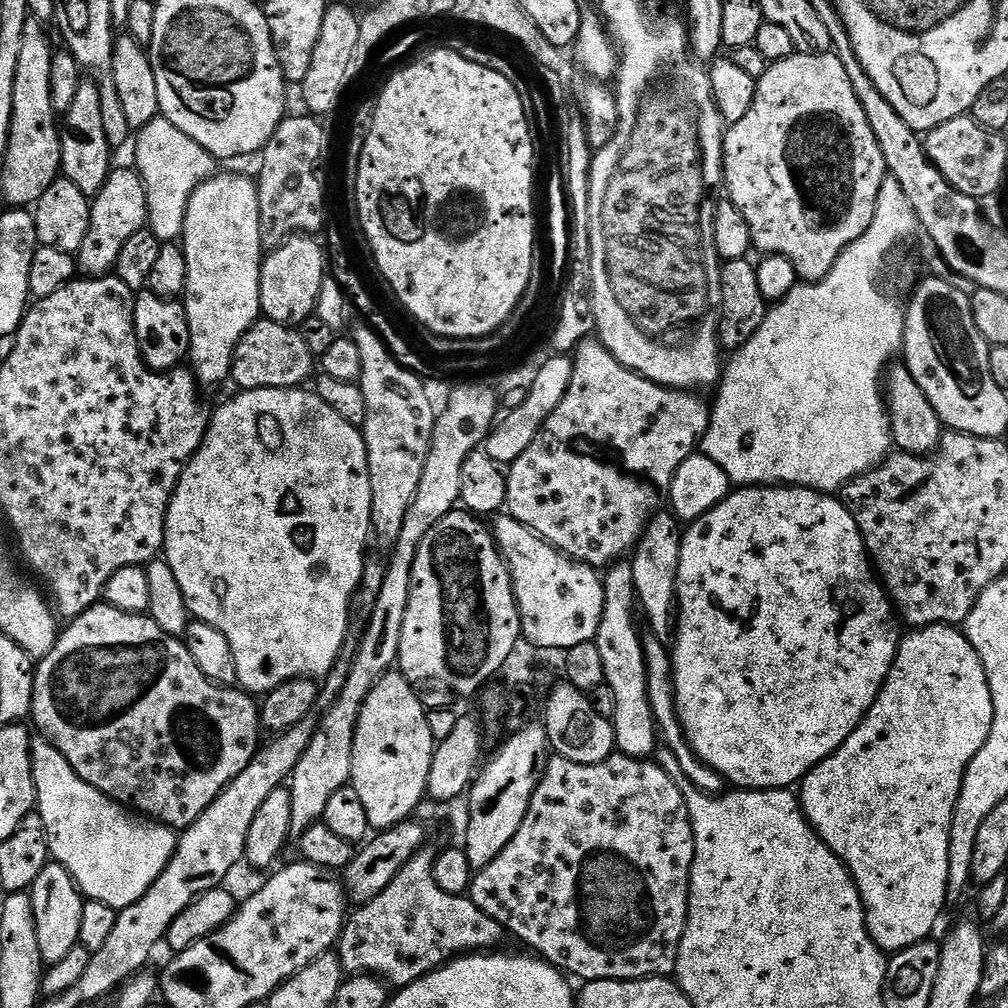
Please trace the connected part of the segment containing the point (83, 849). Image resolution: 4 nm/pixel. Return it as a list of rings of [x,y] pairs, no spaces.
[[[43,738],[33,739],[32,742],[32,777],[36,787],[36,808],[48,835],[48,850],[51,859],[61,864],[74,878],[81,893],[88,900],[106,902],[106,906],[129,908],[154,886],[154,882],[166,870],[174,853],[178,836],[165,824],[157,824],[127,808],[123,804],[115,804],[106,794],[94,790],[62,758],[62,754],[50,741]]]

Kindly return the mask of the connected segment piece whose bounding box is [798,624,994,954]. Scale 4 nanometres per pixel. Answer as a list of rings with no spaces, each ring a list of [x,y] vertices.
[[[935,624],[929,628],[918,628],[908,633],[900,641],[900,649],[892,663],[890,674],[884,679],[882,690],[870,706],[870,710],[862,718],[862,722],[846,738],[846,742],[833,756],[827,756],[817,768],[811,768],[798,788],[798,799],[804,810],[804,817],[812,824],[820,840],[830,846],[832,853],[839,858],[860,891],[864,903],[864,917],[868,923],[870,938],[886,954],[895,954],[906,950],[933,935],[936,923],[940,920],[944,908],[948,904],[948,855],[950,854],[950,826],[956,813],[958,794],[962,790],[962,782],[974,754],[986,746],[986,738],[990,738],[990,730],[994,722],[994,702],[990,694],[990,686],[986,678],[986,670],[967,636],[959,627],[951,624]]]

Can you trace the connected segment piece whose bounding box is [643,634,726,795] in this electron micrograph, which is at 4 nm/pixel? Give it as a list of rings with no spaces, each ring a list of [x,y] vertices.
[[[648,634],[643,637],[644,661],[647,666],[647,698],[650,702],[652,717],[655,718],[657,731],[663,745],[671,750],[678,758],[678,764],[682,768],[683,776],[691,782],[694,787],[708,795],[719,795],[726,788],[724,777],[720,776],[712,767],[706,766],[693,752],[685,738],[684,728],[677,717],[676,696],[672,684],[671,653],[667,645],[661,643],[655,636]]]

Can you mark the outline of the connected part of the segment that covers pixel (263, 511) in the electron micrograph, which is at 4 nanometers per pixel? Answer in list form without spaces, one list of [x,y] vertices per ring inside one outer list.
[[[298,387],[298,388],[259,388],[259,389],[258,389],[258,390],[250,390],[250,391],[249,391],[249,392],[245,392],[245,391],[243,391],[243,390],[240,390],[240,391],[237,391],[237,392],[236,392],[236,393],[235,393],[235,394],[236,394],[236,395],[237,395],[237,396],[236,396],[236,397],[234,397],[234,398],[233,398],[233,400],[228,400],[228,401],[226,401],[226,402],[225,402],[225,404],[224,404],[224,405],[222,405],[222,406],[221,406],[221,408],[220,408],[220,409],[218,409],[218,410],[217,410],[217,412],[216,412],[216,413],[214,413],[214,414],[213,414],[213,416],[212,416],[212,413],[211,413],[211,416],[210,416],[210,419],[209,419],[209,420],[208,420],[208,429],[207,429],[207,430],[206,430],[206,434],[205,434],[205,435],[204,435],[204,441],[202,441],[202,443],[201,443],[201,444],[200,444],[200,449],[199,449],[199,450],[197,450],[197,451],[196,451],[196,452],[195,452],[195,453],[194,453],[194,455],[192,455],[192,457],[191,457],[191,458],[190,458],[190,462],[189,462],[189,463],[188,463],[188,465],[186,465],[186,467],[184,467],[184,473],[183,473],[183,474],[182,474],[182,478],[181,478],[181,479],[180,479],[180,481],[179,481],[179,482],[178,482],[178,486],[177,486],[177,487],[176,487],[176,489],[175,489],[175,490],[174,490],[174,494],[173,494],[173,495],[172,495],[172,501],[171,501],[171,502],[170,502],[170,506],[169,506],[169,507],[168,507],[168,513],[167,513],[167,514],[166,514],[166,522],[165,522],[165,523],[164,523],[164,547],[163,547],[163,549],[162,549],[162,556],[163,556],[163,559],[165,559],[165,560],[167,560],[167,561],[168,561],[168,565],[169,565],[169,566],[170,566],[170,570],[174,570],[174,578],[178,578],[178,586],[182,586],[182,594],[183,594],[183,595],[184,595],[184,597],[185,597],[185,598],[186,598],[186,606],[187,606],[187,607],[188,607],[188,611],[189,611],[189,613],[191,613],[191,615],[192,615],[192,616],[193,616],[193,617],[195,617],[195,619],[197,619],[197,620],[201,620],[201,621],[202,621],[202,622],[206,622],[206,623],[207,623],[207,624],[209,624],[209,625],[210,625],[210,626],[214,626],[214,627],[215,627],[215,628],[217,628],[217,629],[218,629],[218,630],[222,630],[222,634],[226,634],[226,642],[230,642],[230,647],[232,647],[232,648],[233,648],[233,650],[234,650],[234,666],[238,666],[238,678],[237,678],[237,679],[236,679],[236,684],[237,684],[237,685],[239,685],[239,687],[240,687],[240,688],[241,688],[241,689],[243,689],[243,691],[245,691],[245,692],[247,692],[247,693],[249,693],[249,694],[257,694],[257,693],[256,693],[256,692],[260,692],[260,693],[259,693],[259,694],[267,694],[267,693],[270,693],[270,692],[272,692],[272,691],[274,691],[274,689],[276,689],[276,688],[277,688],[277,687],[278,687],[278,686],[282,686],[282,685],[283,685],[283,684],[285,684],[285,683],[286,683],[286,682],[290,682],[290,681],[291,681],[291,680],[299,680],[299,679],[301,679],[301,678],[323,678],[323,677],[325,677],[325,676],[327,676],[327,674],[328,674],[328,672],[329,672],[329,671],[330,671],[330,670],[331,670],[331,669],[332,669],[332,667],[334,667],[334,665],[335,665],[335,664],[336,664],[336,660],[337,660],[337,659],[338,659],[338,657],[340,657],[340,653],[341,653],[341,652],[343,652],[343,651],[344,651],[344,641],[345,641],[345,640],[347,640],[347,638],[348,638],[348,617],[349,617],[349,615],[350,615],[350,613],[351,613],[351,611],[352,611],[352,598],[353,598],[353,596],[355,596],[355,594],[356,594],[356,589],[357,589],[357,588],[359,588],[359,586],[360,586],[360,579],[361,579],[361,578],[362,578],[362,574],[363,574],[363,573],[364,573],[364,566],[365,566],[365,563],[366,563],[366,557],[364,557],[364,551],[366,551],[366,550],[367,550],[367,548],[368,548],[368,540],[369,540],[369,544],[370,544],[370,537],[371,537],[371,536],[372,536],[372,535],[373,535],[373,530],[372,530],[372,495],[371,495],[371,494],[370,494],[370,478],[369,478],[369,477],[368,477],[368,459],[367,459],[367,458],[366,458],[366,450],[367,450],[367,449],[368,449],[368,447],[367,447],[367,446],[366,446],[366,442],[365,442],[365,441],[364,441],[364,433],[363,433],[363,431],[361,431],[361,429],[359,429],[359,428],[355,428],[355,427],[354,427],[354,425],[352,425],[352,424],[351,424],[351,423],[350,423],[350,422],[346,422],[346,418],[342,418],[342,417],[340,417],[340,416],[339,416],[339,415],[338,415],[338,413],[336,413],[336,411],[335,411],[335,410],[334,410],[334,409],[332,409],[332,408],[331,408],[331,406],[326,406],[326,402],[322,402],[322,398],[318,398],[318,397],[317,397],[317,396],[316,396],[316,394],[315,394],[315,391],[312,391],[312,390],[305,390],[305,389],[304,389],[304,388],[303,388],[303,387]]]

